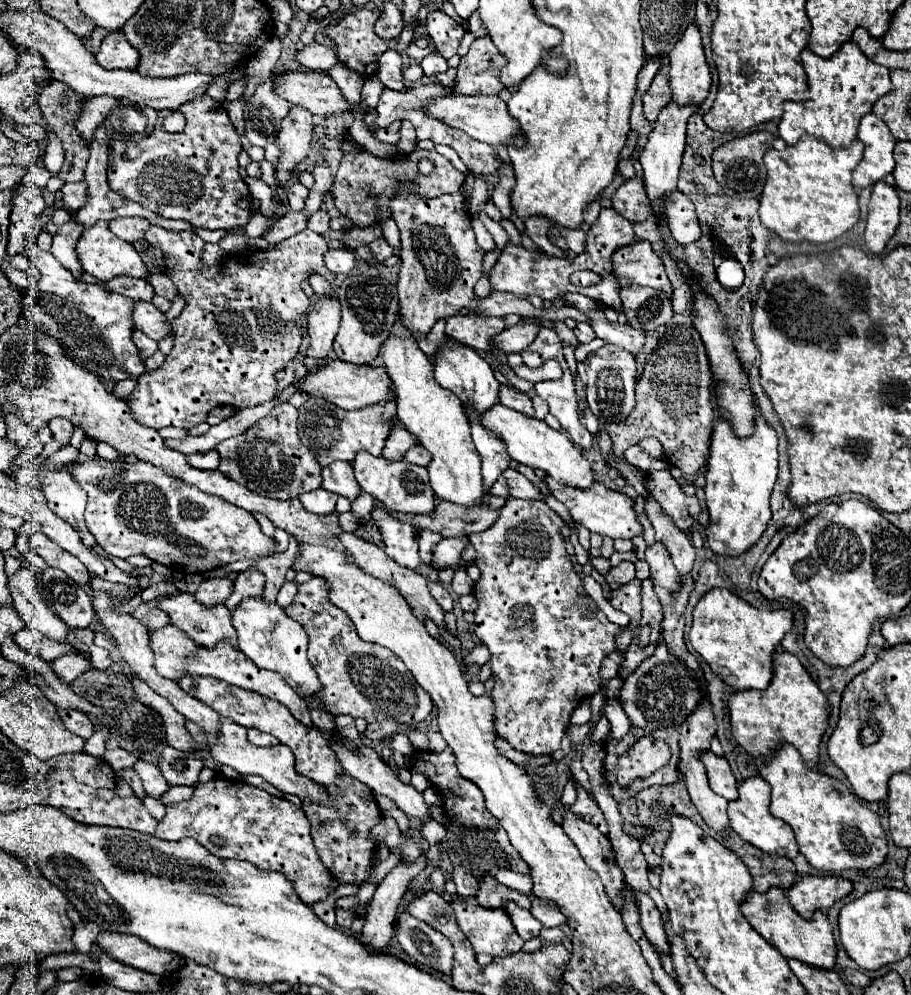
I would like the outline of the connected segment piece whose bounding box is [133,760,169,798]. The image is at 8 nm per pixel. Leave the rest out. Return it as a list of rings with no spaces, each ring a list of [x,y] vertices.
[[[139,760],[133,766],[133,770],[139,774],[139,778],[141,778],[141,782],[143,782],[145,790],[147,790],[147,796],[161,798],[169,790],[167,780],[161,776],[161,772],[159,772],[159,768],[155,764],[149,764],[149,762]]]

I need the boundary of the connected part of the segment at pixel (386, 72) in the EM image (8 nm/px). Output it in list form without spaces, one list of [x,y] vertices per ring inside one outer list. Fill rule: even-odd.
[[[389,50],[381,56],[377,78],[391,90],[407,90],[401,78],[401,56],[395,50]]]

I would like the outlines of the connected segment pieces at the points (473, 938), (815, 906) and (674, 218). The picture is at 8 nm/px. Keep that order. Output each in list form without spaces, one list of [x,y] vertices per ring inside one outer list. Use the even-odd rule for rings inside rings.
[[[453,896],[451,898],[451,908],[455,910],[455,918],[457,918],[457,926],[459,930],[469,938],[469,942],[473,944],[473,950],[477,954],[491,954],[493,958],[503,958],[507,954],[512,954],[521,950],[525,942],[519,940],[519,934],[515,932],[515,926],[509,918],[509,914],[505,912],[503,906],[499,908],[483,908],[479,906],[477,898],[469,896]]]
[[[805,876],[797,878],[795,888],[787,892],[787,898],[797,914],[801,914],[805,920],[811,920],[817,910],[827,912],[851,890],[853,884],[841,876]]]
[[[673,192],[663,202],[663,208],[665,208],[667,226],[679,244],[687,246],[701,238],[701,228],[699,228],[695,206],[685,194]]]

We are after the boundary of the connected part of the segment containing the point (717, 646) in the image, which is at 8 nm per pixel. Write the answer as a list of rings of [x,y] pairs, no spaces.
[[[713,588],[695,606],[689,642],[711,670],[735,692],[765,690],[773,678],[773,654],[779,650],[779,644],[791,626],[791,610],[763,612],[737,596],[731,596],[727,590]]]

